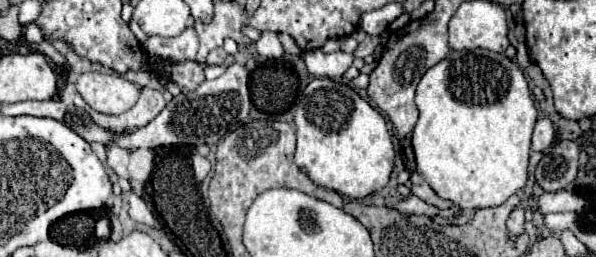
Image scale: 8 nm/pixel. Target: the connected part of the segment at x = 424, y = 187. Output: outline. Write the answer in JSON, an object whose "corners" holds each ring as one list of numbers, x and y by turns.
{"corners":[[413,173,411,175,411,191,413,191,413,195,417,195,419,199,423,199,425,203,429,203,429,205,433,205,433,207,437,207,437,209,455,209,455,205,451,203,451,201,447,201,447,199,441,199,429,185,427,185,427,181,421,177,421,173]]}

